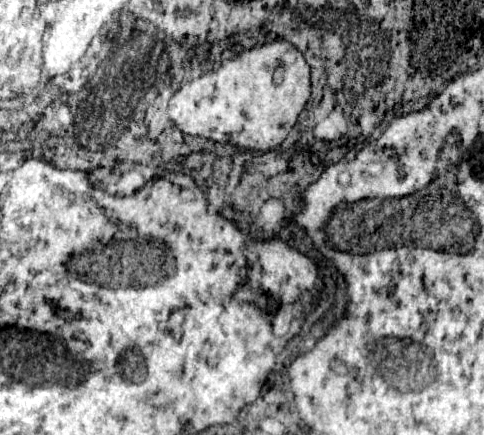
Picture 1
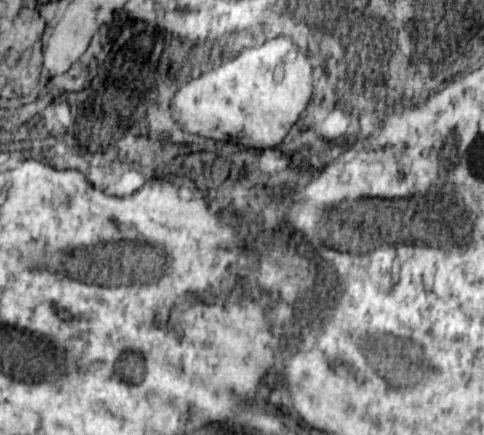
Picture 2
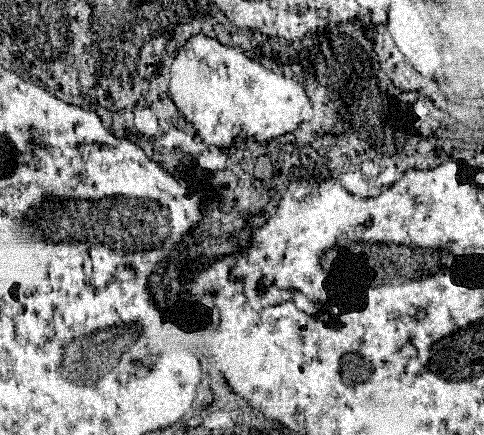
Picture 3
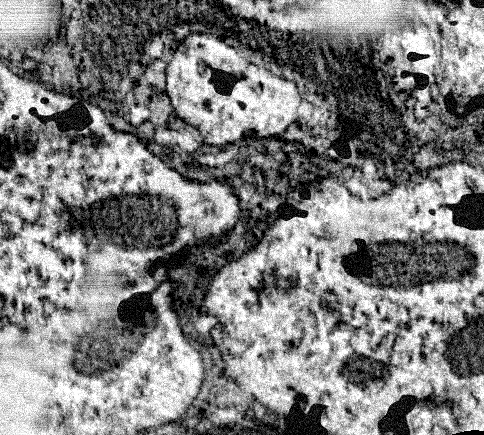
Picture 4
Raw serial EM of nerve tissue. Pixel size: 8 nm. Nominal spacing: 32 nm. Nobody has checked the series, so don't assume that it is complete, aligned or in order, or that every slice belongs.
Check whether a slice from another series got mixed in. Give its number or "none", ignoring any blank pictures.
none

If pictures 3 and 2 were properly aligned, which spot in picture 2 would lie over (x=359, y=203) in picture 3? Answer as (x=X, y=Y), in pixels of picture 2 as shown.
(x=124, y=203)

